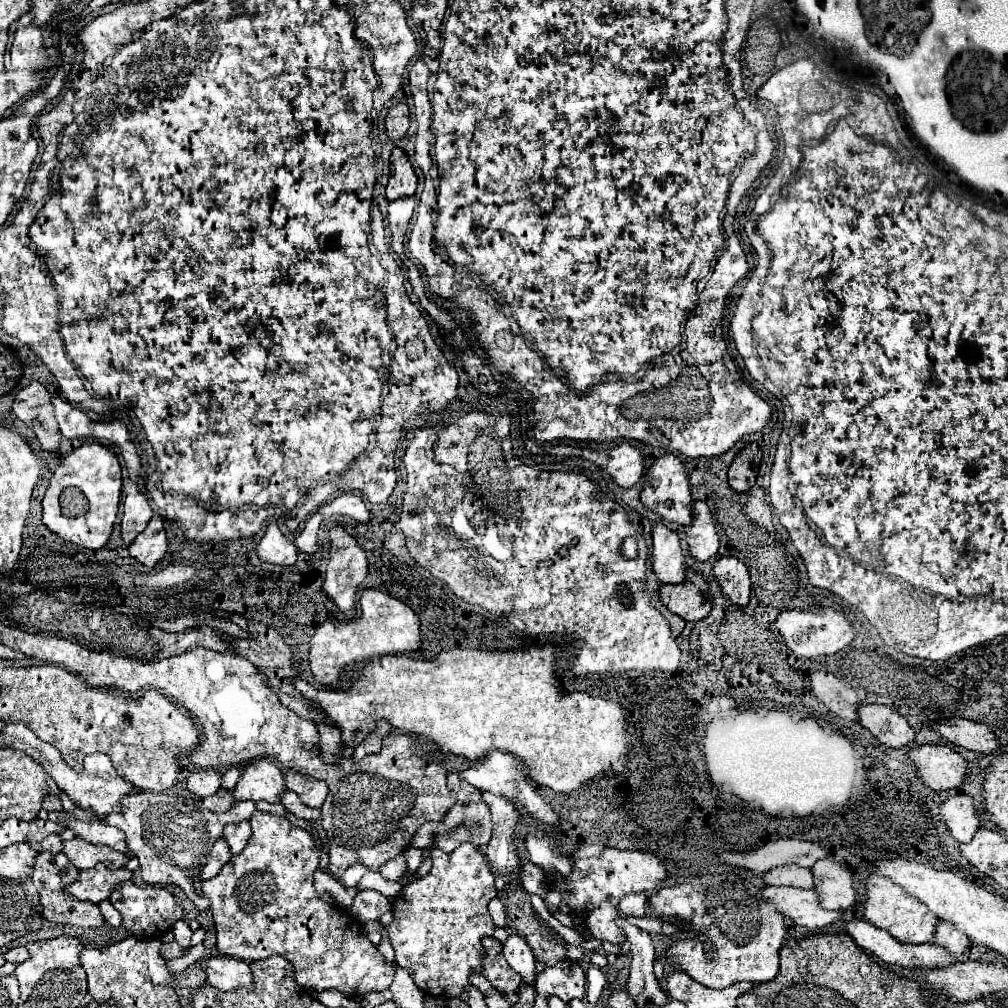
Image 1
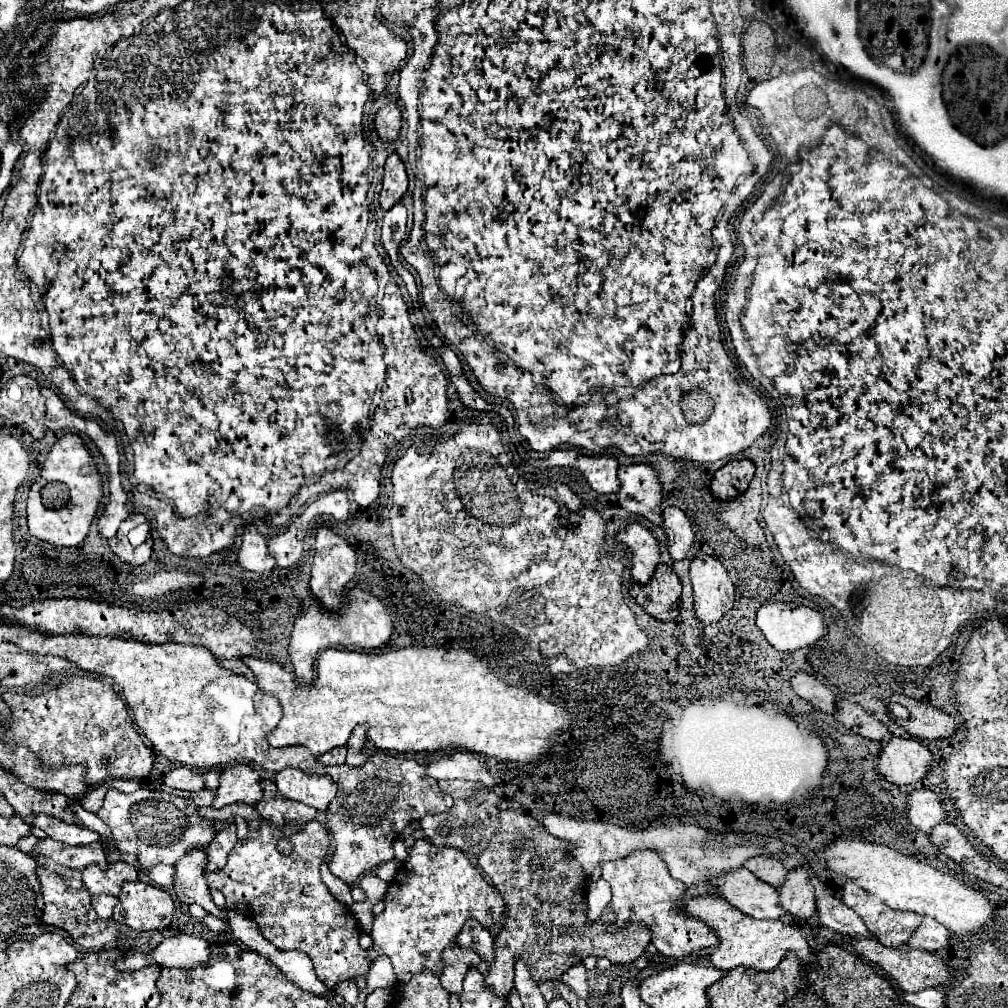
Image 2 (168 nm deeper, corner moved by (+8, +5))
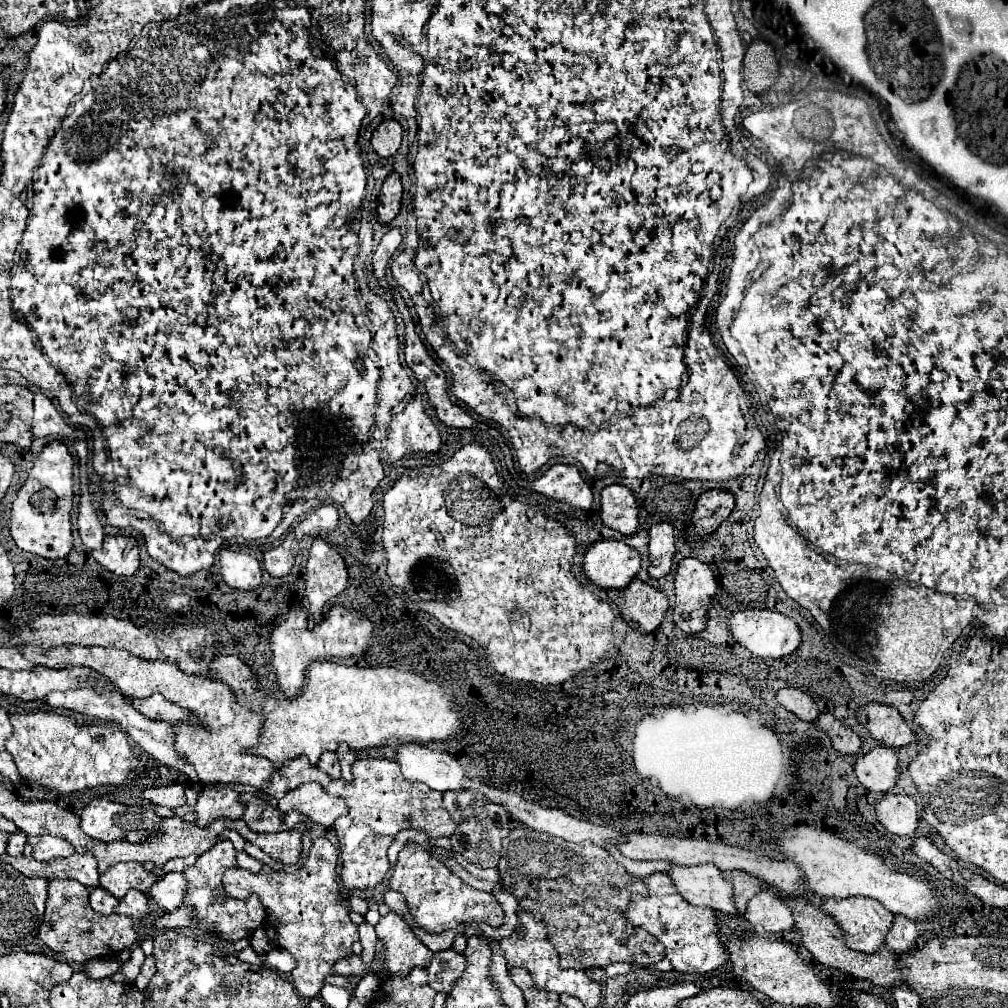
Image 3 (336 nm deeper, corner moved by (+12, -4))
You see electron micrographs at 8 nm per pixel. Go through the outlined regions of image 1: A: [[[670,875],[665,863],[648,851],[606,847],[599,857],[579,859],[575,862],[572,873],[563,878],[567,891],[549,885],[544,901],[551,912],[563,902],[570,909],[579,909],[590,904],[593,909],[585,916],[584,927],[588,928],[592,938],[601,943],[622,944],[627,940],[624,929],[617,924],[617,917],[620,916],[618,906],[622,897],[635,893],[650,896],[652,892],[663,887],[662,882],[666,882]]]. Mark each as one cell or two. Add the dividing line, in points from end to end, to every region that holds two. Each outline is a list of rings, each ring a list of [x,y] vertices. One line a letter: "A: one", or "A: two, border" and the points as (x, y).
A: one

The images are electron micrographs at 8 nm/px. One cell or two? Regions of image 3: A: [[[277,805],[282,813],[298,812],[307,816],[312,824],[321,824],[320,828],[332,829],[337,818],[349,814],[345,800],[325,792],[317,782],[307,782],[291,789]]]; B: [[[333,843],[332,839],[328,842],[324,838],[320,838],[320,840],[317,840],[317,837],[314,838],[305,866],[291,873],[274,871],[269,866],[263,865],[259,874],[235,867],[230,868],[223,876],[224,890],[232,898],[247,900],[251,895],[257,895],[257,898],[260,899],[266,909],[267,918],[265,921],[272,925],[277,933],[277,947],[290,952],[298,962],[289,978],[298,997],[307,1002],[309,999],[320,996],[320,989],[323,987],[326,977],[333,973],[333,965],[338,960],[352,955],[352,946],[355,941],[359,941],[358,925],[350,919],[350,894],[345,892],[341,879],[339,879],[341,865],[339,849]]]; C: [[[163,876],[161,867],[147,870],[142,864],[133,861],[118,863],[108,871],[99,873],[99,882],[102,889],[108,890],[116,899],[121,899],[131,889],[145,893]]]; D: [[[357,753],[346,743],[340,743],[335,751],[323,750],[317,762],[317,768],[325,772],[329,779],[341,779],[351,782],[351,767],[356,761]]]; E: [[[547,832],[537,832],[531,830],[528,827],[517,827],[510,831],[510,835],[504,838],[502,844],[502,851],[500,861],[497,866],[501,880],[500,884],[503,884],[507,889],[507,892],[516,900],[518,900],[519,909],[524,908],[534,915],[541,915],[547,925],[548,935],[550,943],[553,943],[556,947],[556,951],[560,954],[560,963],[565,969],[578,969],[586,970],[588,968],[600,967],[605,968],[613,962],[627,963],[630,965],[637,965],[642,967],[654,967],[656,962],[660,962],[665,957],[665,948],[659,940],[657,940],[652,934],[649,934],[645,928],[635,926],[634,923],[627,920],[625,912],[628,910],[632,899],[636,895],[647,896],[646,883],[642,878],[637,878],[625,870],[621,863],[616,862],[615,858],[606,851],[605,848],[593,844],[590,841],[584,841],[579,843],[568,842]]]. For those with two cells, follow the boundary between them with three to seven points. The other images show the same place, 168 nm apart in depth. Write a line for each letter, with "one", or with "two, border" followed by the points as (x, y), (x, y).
A: one
B: one
C: one
D: two, border (335, 750), (338, 764), (341, 778)
E: one

